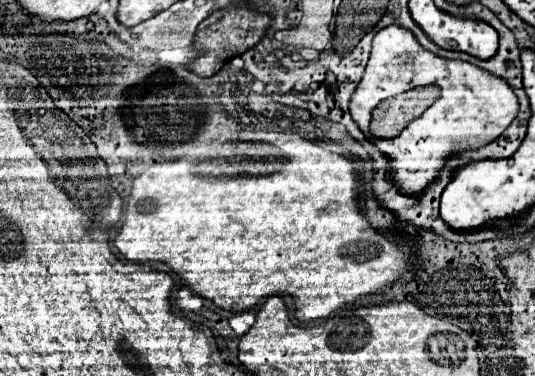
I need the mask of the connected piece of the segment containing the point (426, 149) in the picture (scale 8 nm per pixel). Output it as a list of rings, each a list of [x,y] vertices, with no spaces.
[[[389,24],[373,38],[371,58],[351,98],[351,116],[363,132],[369,132],[371,110],[381,100],[427,84],[437,84],[441,88],[441,98],[437,98],[399,136],[373,140],[377,148],[391,158],[389,172],[403,194],[421,194],[421,190],[433,182],[433,178],[437,178],[437,172],[449,154],[467,148],[479,148],[495,140],[505,132],[519,112],[515,90],[503,78],[465,60],[441,58],[425,50],[411,30]]]

